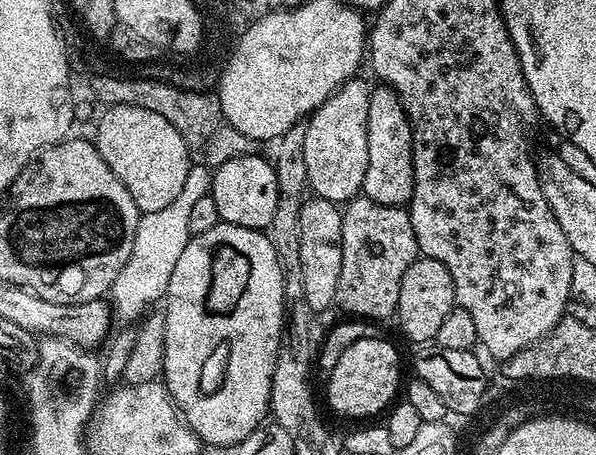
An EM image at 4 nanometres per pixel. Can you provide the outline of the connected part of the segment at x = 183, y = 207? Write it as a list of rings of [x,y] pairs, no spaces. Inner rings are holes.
[[[190,164],[179,196],[172,203],[167,203],[163,211],[151,211],[142,216],[135,231],[135,247],[131,247],[131,255],[123,271],[115,275],[113,288],[107,294],[112,316],[116,320],[118,317],[121,323],[136,322],[142,316],[143,309],[153,307],[148,305],[153,305],[156,301],[158,304],[169,292],[171,271],[175,271],[175,263],[179,263],[179,255],[183,255],[183,247],[187,247],[189,242],[190,210],[200,198],[211,193],[212,187],[213,175],[209,168],[206,165]]]

